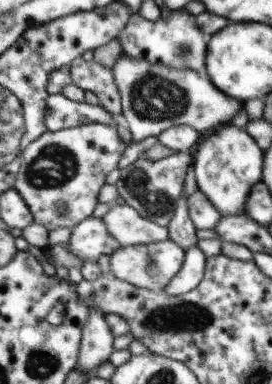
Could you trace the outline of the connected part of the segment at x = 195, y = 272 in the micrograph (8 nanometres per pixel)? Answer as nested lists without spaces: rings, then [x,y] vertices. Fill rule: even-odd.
[[[198,242],[195,246],[185,250],[185,260],[178,275],[164,288],[169,296],[179,296],[191,292],[201,281],[205,274],[205,265],[208,258]]]

